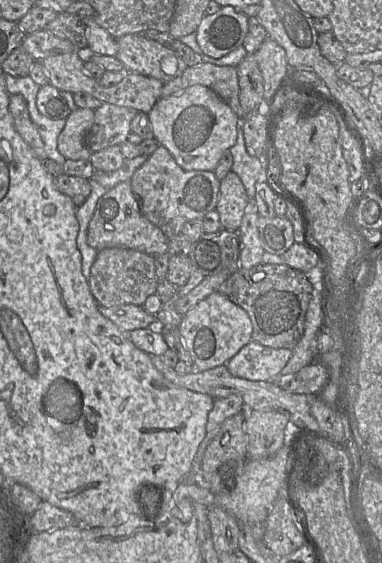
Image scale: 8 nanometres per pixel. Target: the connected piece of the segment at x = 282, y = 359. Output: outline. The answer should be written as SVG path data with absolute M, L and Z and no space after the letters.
M251 340L224 365L235 377L270 381L286 366L291 354L290 349L270 348Z

